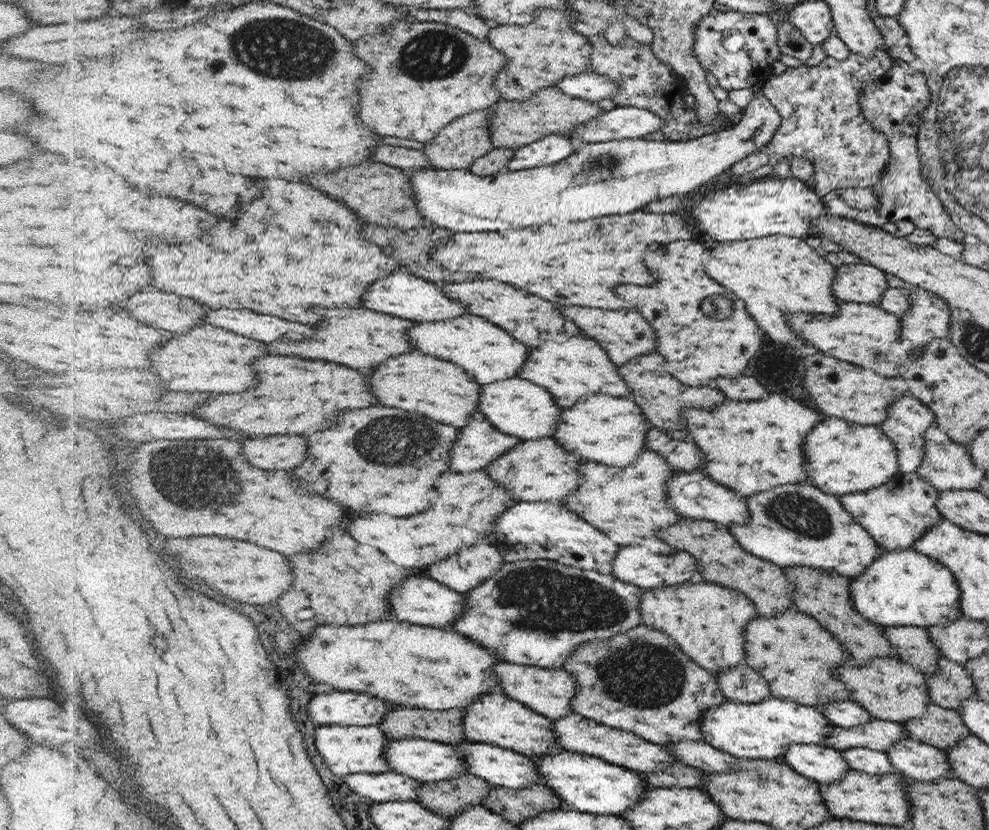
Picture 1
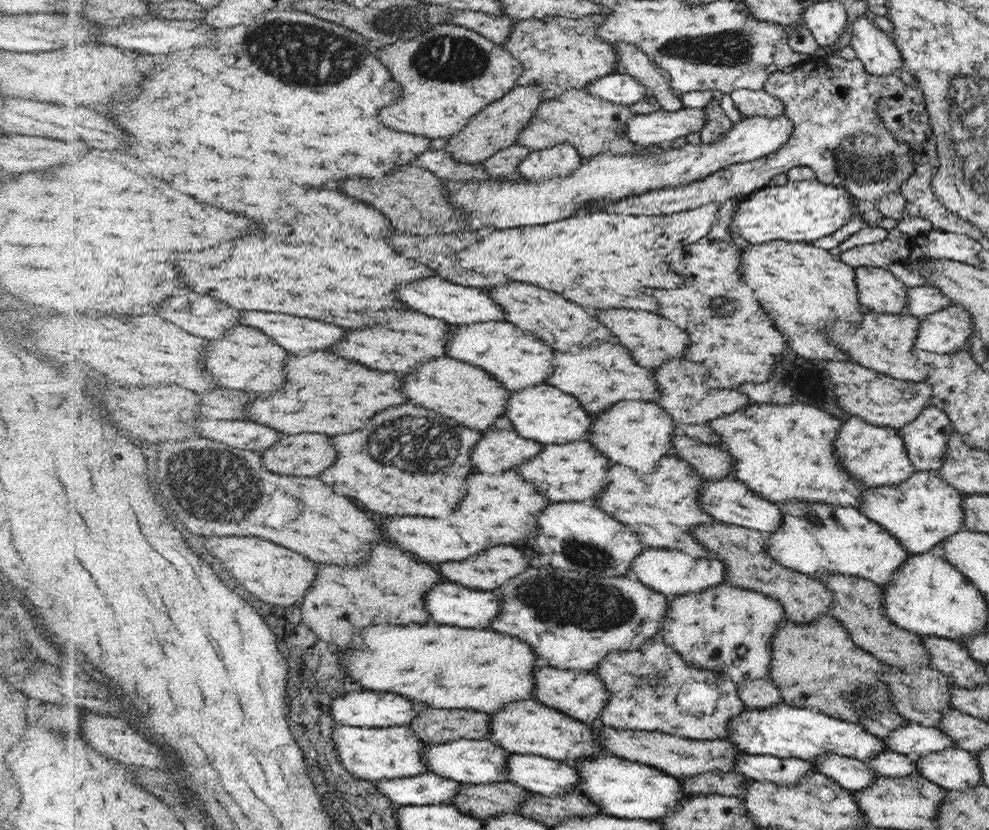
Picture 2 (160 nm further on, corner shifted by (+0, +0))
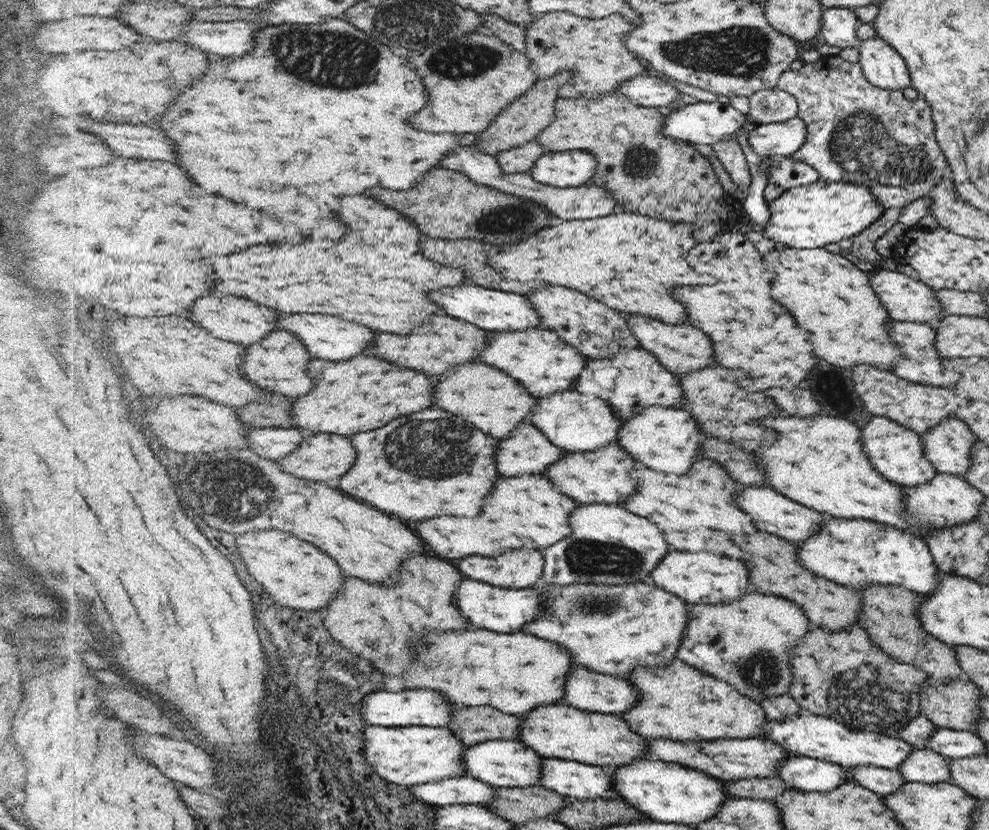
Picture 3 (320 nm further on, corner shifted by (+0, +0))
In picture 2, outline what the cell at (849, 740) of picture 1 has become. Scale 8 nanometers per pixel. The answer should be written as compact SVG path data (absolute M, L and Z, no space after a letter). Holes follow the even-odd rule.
M909 723L897 728L888 736L880 736L887 750L905 755L930 754L955 747L955 738L950 738L936 727Z

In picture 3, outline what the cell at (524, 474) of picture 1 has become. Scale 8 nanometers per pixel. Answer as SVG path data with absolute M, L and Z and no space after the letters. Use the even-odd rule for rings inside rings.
M612 443L603 449L590 452L567 452L556 464L547 469L545 473L549 481L563 491L565 495L582 504L620 504L634 494L638 484L630 476L631 472L639 466L638 462L621 449L618 443Z

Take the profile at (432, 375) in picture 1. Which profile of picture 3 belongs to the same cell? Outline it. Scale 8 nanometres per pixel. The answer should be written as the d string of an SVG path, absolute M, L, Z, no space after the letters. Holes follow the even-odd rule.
M478 361L456 365L446 374L438 376L442 380L436 386L436 407L460 415L484 434L502 440L508 438L519 428L537 404L537 397L532 395L523 383L519 383L507 372Z

